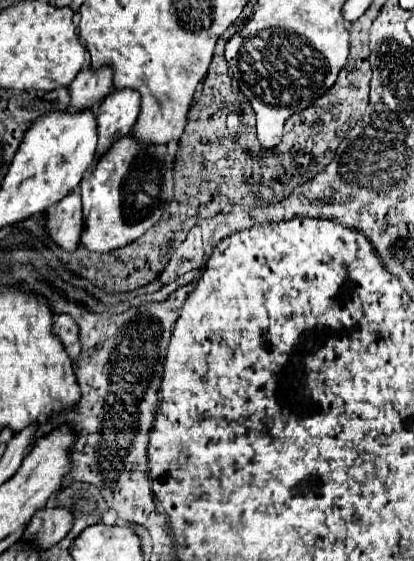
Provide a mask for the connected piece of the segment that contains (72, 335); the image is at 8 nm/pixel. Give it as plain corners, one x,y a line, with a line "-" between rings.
55,315
53,317
53,333
61,339
63,347
69,347
77,341
77,323
69,319
69,315

